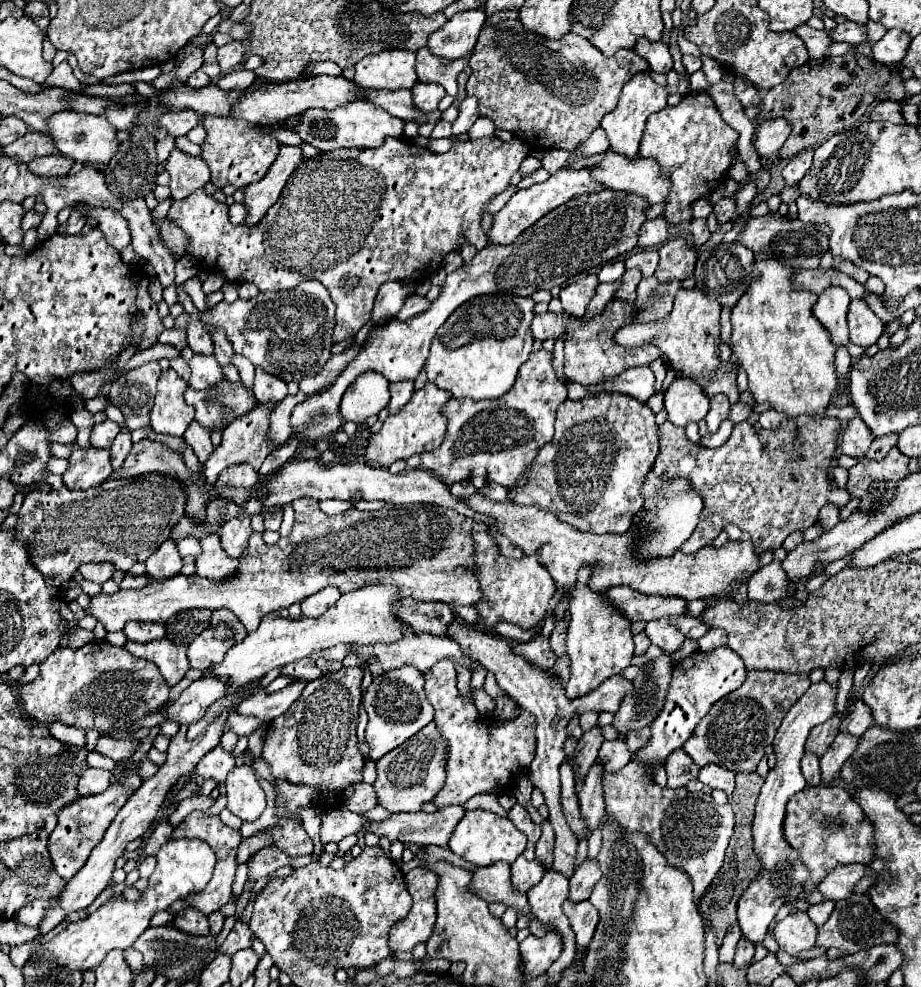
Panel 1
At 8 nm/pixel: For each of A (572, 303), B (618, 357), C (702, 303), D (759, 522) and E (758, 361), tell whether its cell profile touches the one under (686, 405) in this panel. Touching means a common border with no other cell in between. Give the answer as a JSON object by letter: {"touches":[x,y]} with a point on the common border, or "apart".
{"A":"apart","B":"apart","C":{"touches":[694,380]},"D":{"touches":[674,423]},"E":"apart"}

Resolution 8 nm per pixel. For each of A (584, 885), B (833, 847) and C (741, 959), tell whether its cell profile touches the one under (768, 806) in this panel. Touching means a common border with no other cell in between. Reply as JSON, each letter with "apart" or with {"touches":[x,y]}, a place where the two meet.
{"A":"apart","B":{"touches":[790,843]},"C":{"touches":[747,939]}}

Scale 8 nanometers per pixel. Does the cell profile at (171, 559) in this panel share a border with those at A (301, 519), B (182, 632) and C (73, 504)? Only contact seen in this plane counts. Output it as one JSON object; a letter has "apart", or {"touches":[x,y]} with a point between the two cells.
{"A":{"touches":[166,578]},"B":"apart","C":{"touches":[155,549]}}

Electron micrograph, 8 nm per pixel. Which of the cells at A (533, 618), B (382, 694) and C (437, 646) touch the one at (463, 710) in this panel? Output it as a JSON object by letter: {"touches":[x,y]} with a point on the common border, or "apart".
{"A":"apart","B":{"touches":[427,697]},"C":{"touches":[439,661]}}

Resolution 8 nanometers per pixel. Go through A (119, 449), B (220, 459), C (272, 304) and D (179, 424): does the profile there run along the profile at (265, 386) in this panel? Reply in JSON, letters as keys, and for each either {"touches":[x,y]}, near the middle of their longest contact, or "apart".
{"A":"apart","B":{"touches":[267,403]},"C":{"touches":[272,374]},"D":"apart"}

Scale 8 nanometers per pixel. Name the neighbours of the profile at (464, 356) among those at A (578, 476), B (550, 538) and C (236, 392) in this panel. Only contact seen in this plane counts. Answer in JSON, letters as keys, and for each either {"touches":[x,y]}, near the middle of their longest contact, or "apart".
{"A":"apart","B":"apart","C":"apart"}

